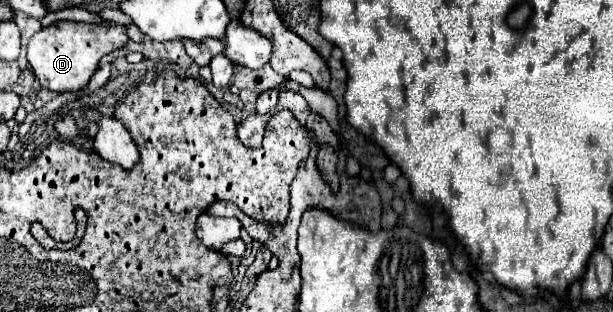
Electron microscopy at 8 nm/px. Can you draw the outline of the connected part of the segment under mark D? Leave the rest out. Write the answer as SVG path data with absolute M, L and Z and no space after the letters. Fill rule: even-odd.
M61 20L31 36L27 60L43 88L57 94L79 94L95 74L101 56L113 52L113 48L125 46L127 40L127 32L119 24L99 26Z

